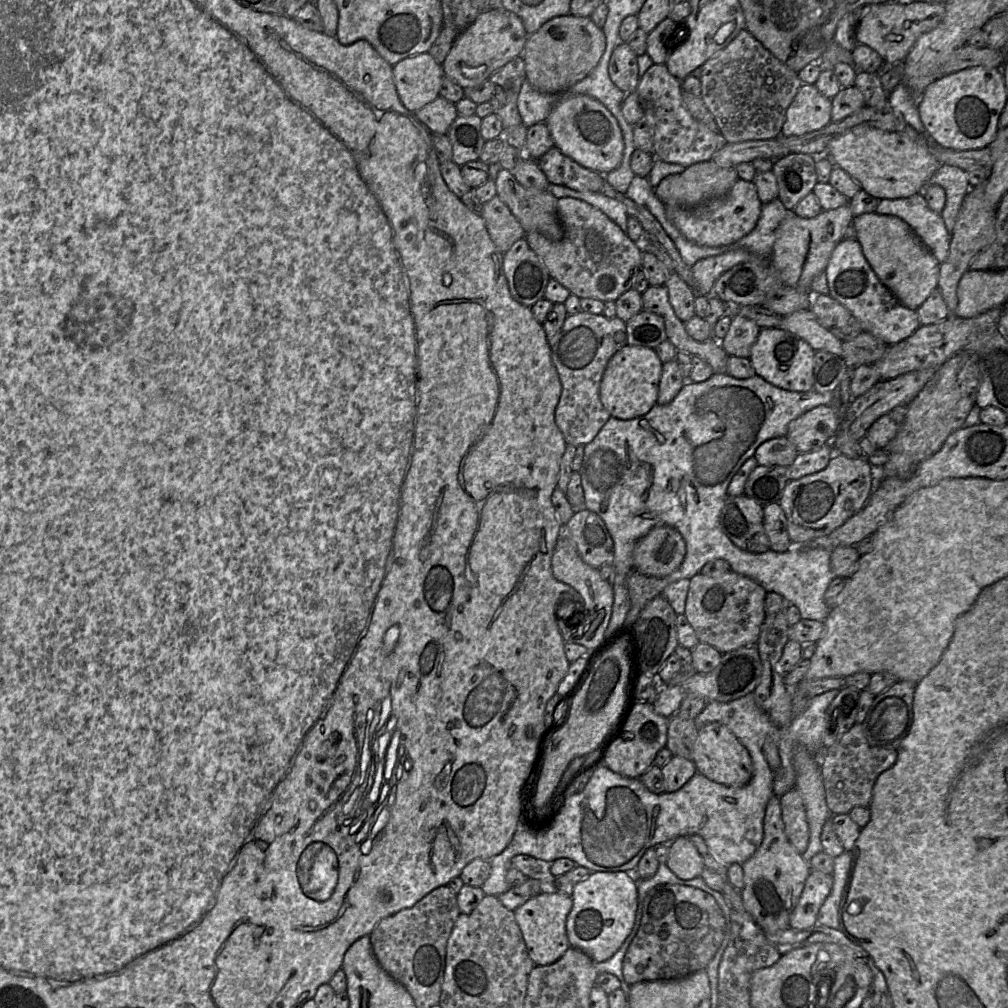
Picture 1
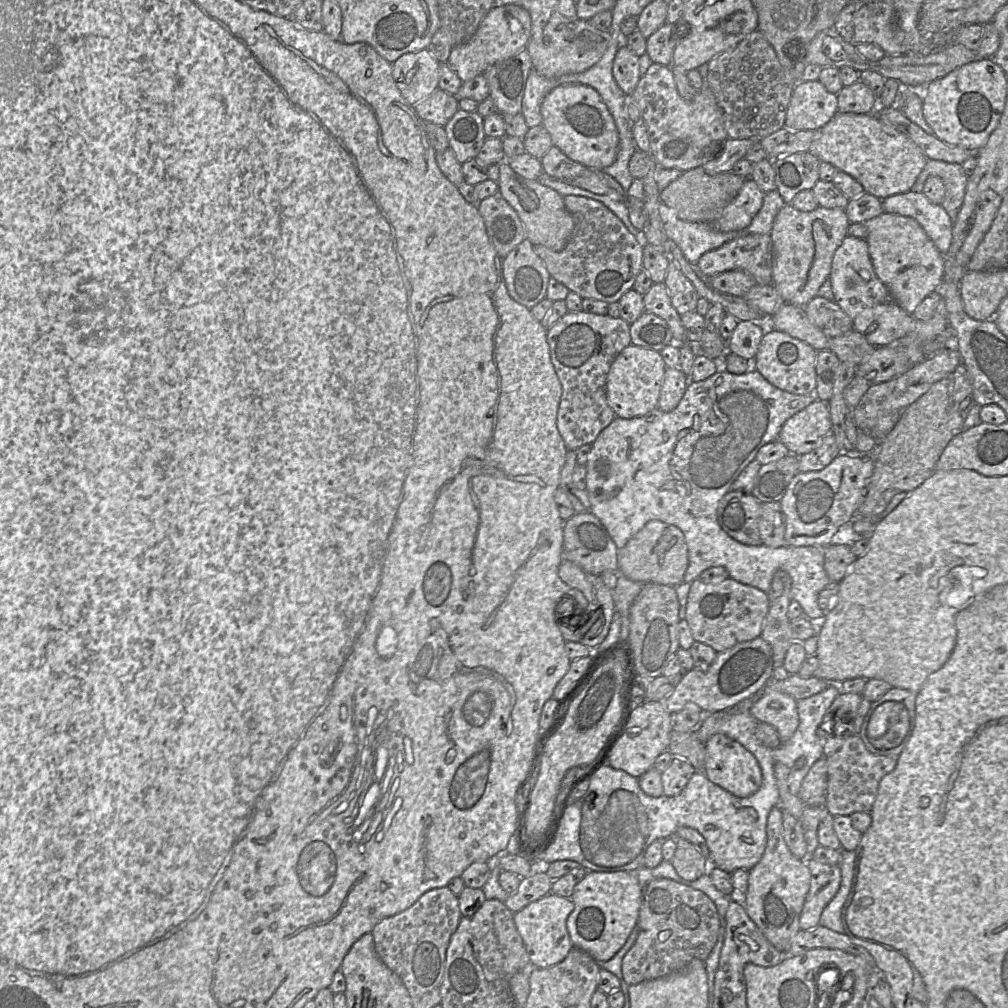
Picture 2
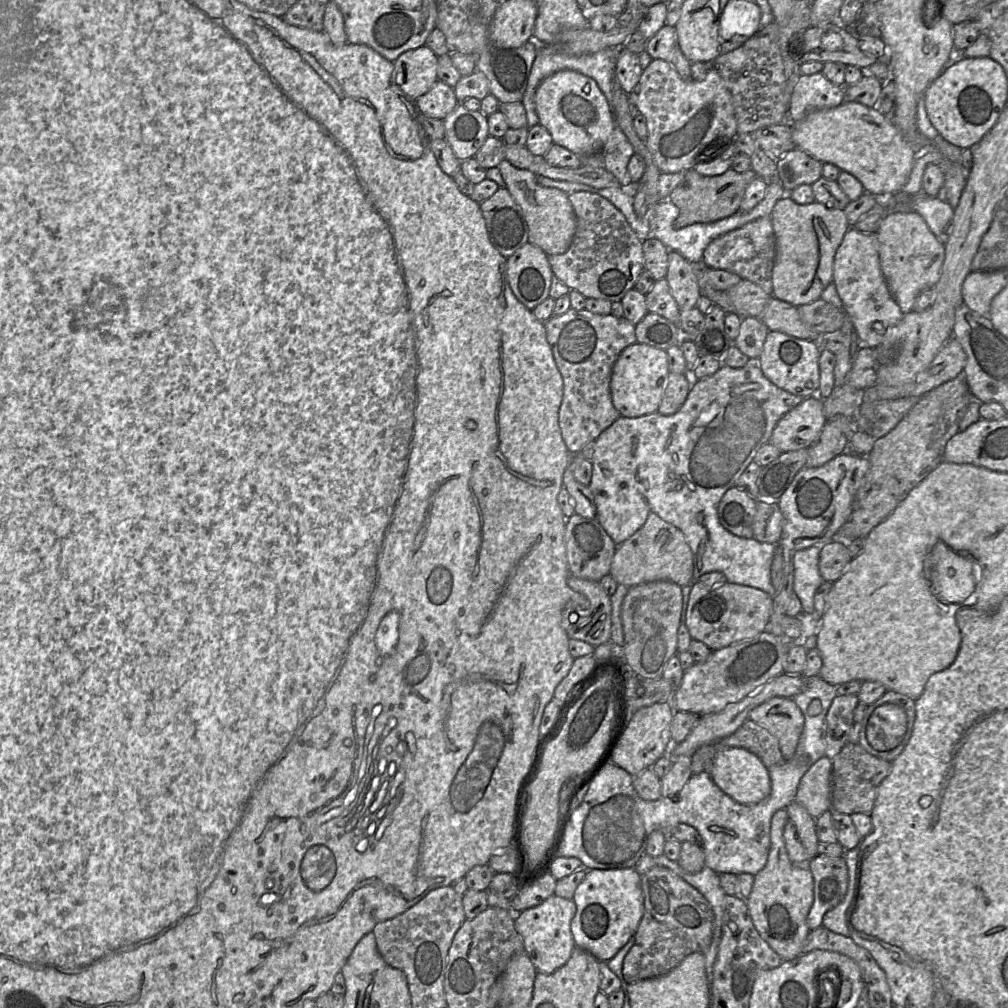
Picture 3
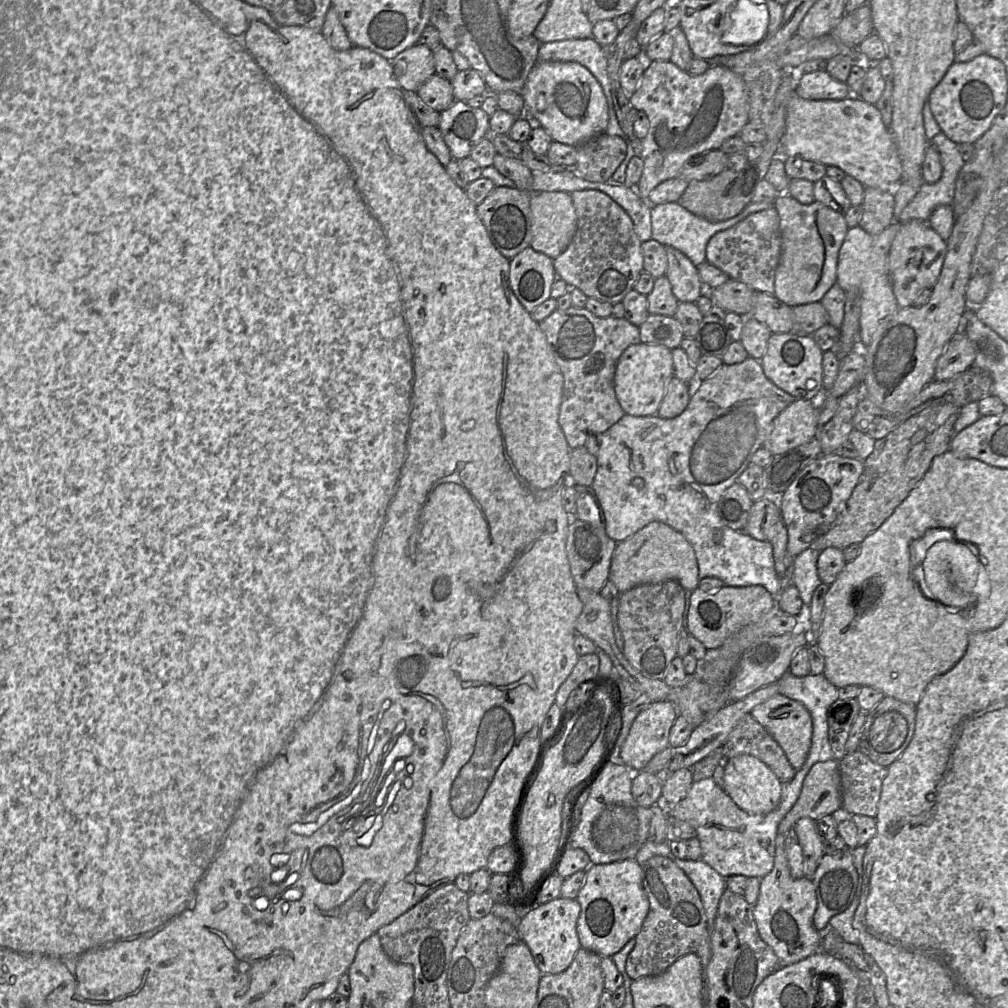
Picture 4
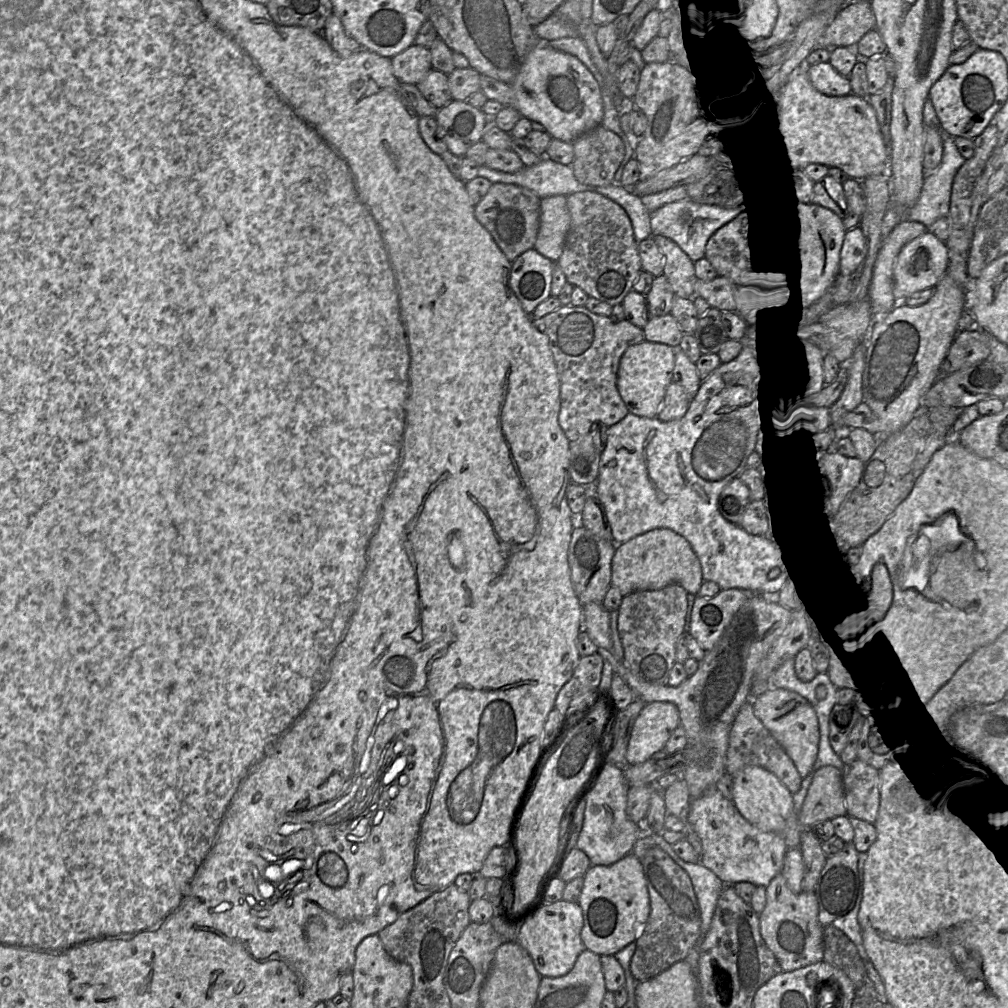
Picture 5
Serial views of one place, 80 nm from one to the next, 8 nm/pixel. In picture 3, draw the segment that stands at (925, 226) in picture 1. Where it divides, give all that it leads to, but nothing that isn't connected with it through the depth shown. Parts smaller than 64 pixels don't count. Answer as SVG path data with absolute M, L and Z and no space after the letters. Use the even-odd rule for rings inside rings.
M922 191L910 197L909 207L925 220L930 231L945 244L953 219L952 207L938 197L928 196Z

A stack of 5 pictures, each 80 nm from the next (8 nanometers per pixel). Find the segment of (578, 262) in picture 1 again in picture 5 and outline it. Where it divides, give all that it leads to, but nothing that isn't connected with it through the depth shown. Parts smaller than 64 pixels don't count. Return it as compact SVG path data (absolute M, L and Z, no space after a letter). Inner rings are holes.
M595 191L571 194L566 201L570 227L557 265L566 281L581 288L588 297L611 306L622 303L642 272L639 243L628 214L620 205Z

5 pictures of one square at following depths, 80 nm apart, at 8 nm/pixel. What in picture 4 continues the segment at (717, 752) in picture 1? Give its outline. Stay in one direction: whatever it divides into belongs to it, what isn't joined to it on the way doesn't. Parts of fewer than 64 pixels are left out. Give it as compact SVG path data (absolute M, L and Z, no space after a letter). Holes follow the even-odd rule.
M742 754L723 761L723 790L731 797L739 808L757 815L765 815L773 811L781 799L781 781L772 770L758 758Z

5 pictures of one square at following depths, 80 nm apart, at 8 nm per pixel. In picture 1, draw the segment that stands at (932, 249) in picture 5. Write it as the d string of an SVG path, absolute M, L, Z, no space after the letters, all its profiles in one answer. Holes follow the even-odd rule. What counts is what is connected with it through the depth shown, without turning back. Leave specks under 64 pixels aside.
M864 213L855 216L852 226L863 254L879 280L906 307L917 310L931 292L938 288L940 263L901 218L893 215Z

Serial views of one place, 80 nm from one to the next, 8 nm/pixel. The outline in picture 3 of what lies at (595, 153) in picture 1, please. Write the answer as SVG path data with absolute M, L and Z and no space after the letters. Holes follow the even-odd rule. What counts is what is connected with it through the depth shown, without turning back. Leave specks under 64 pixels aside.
M563 70L545 78L535 94L539 124L551 135L553 144L579 157L600 152L614 129L614 117L608 102L592 78L572 70Z

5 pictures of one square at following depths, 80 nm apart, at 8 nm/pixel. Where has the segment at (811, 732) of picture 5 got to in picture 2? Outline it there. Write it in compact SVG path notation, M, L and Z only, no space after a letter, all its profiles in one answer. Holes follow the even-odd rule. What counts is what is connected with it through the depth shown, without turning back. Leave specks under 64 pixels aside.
M763 689L752 698L750 713L758 721L773 726L781 742L790 739L799 725L797 701L773 689Z

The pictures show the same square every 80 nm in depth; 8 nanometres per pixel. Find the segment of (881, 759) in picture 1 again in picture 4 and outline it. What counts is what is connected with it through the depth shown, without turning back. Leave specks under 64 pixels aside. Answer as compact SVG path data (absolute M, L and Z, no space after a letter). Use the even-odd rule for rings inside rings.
M859 750L846 753L838 761L838 766L842 809L851 815L875 818L887 768L873 762Z

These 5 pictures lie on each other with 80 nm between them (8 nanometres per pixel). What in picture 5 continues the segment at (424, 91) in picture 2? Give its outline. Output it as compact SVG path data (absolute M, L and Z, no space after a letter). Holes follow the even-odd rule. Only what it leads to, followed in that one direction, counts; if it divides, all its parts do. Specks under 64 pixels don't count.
M412 44L391 58L393 74L400 83L416 85L432 69L428 48Z

